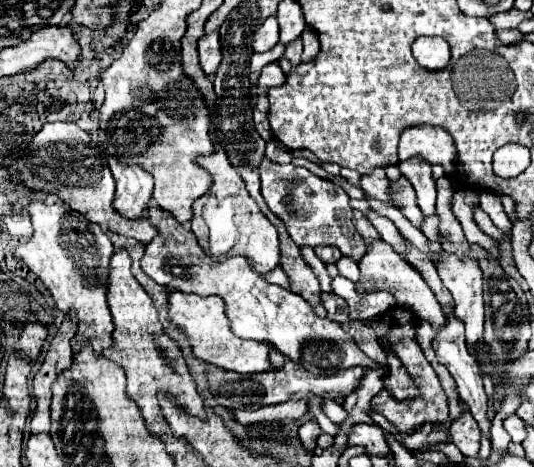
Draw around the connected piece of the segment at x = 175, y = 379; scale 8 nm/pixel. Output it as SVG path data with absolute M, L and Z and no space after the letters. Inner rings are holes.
M115 249L111 261L109 261L109 279L107 279L107 303L109 311L113 315L115 331L113 331L113 345L103 351L107 359L113 359L115 363L121 363L127 375L127 395L139 403L143 417L147 419L151 433L161 433L157 429L157 417L161 417L161 409L157 403L157 391L169 391L177 399L177 403L185 405L187 411L193 411L193 415L203 415L203 399L199 397L195 389L195 381L187 369L185 359L181 357L181 351L175 351L179 347L175 341L167 343L163 339L163 327L159 323L157 307L153 299L147 295L147 291L139 285L139 281L131 275L131 257L127 249ZM165 349L171 363L165 363L163 355L159 353Z

